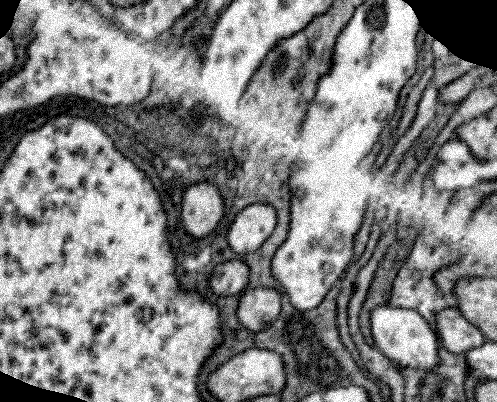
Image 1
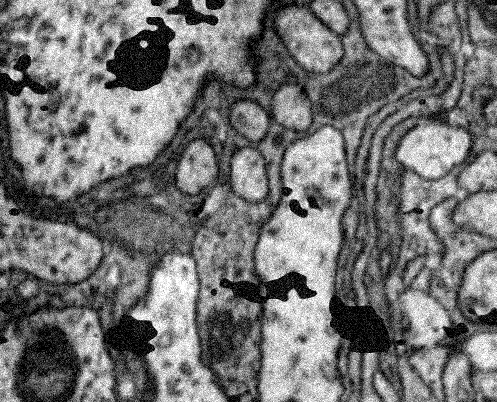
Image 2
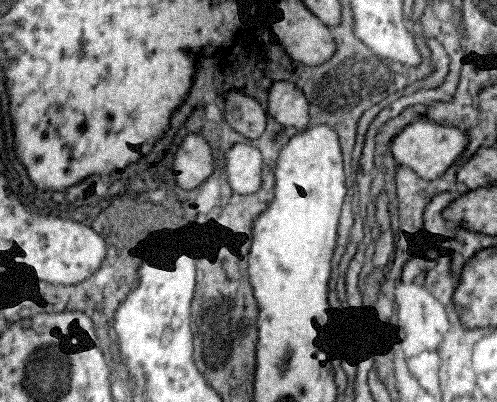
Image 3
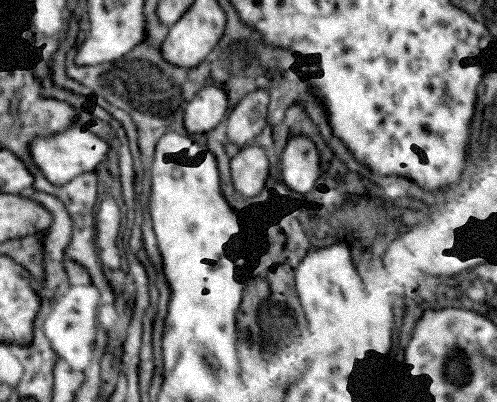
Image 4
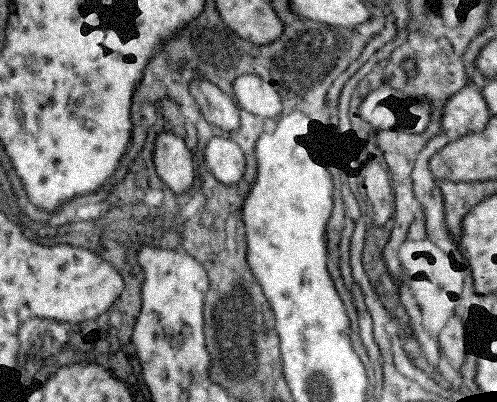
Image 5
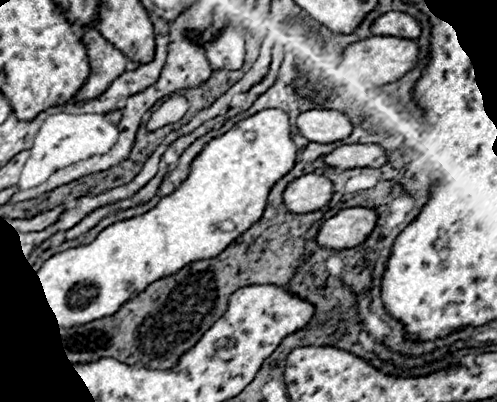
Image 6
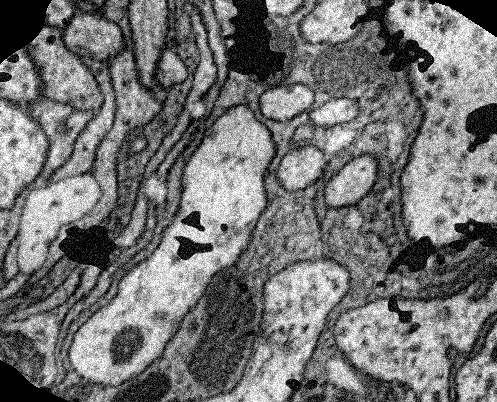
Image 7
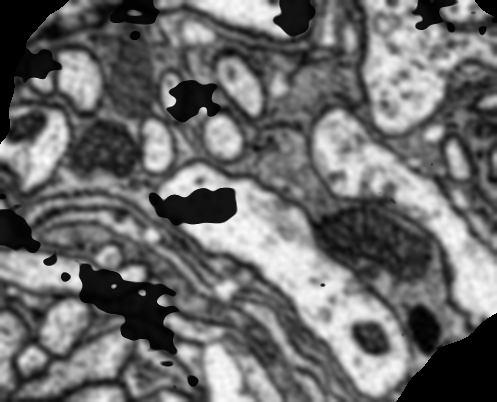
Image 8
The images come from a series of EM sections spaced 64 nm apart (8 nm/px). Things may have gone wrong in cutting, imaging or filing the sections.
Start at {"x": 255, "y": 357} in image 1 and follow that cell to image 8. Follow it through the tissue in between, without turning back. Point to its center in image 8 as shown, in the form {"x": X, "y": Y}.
{"x": 79, "y": 79}

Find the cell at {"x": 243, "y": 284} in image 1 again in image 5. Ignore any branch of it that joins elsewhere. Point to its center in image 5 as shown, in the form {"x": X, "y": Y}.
{"x": 219, "y": 111}

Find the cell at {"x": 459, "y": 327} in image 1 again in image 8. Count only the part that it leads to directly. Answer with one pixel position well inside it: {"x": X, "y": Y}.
{"x": 63, "y": 325}

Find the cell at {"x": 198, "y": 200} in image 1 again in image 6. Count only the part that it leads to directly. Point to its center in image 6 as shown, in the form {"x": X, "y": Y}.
{"x": 349, "y": 228}

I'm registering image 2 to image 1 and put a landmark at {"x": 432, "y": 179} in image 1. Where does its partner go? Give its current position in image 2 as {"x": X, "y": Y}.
{"x": 411, "y": 302}

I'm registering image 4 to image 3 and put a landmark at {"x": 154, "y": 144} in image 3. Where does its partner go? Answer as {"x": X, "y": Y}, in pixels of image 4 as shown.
{"x": 334, "y": 152}

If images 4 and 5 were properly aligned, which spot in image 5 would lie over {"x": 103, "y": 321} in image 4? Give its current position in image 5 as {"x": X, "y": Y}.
{"x": 405, "y": 282}

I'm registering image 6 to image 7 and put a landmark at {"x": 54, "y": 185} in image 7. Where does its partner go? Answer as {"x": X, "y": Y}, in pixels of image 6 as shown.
{"x": 81, "y": 119}

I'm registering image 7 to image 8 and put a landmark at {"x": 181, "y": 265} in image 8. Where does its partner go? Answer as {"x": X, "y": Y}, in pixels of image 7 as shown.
{"x": 176, "y": 144}

